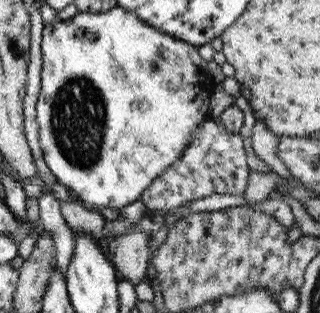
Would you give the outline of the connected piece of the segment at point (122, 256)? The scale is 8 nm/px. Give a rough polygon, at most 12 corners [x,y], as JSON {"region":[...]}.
{"region":[[116,236],[103,249],[118,278],[146,276],[151,236]]}

